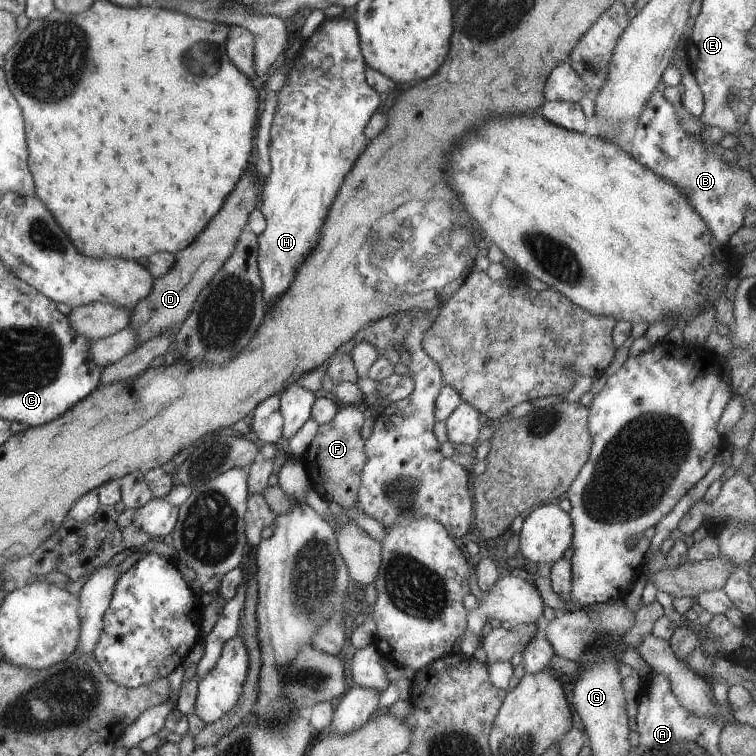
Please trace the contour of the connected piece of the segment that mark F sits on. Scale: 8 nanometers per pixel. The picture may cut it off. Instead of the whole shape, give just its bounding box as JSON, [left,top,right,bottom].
[301,405,366,511]

